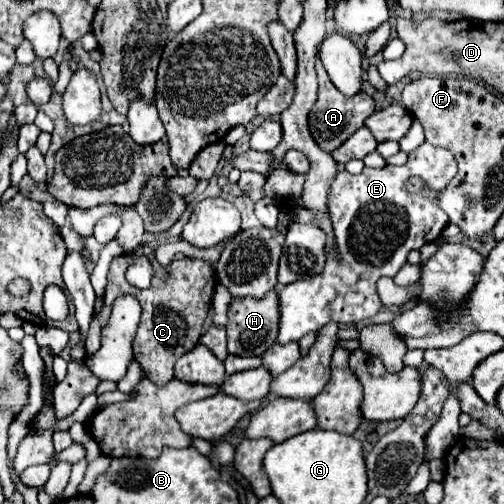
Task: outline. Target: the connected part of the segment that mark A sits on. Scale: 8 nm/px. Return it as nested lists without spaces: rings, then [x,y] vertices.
[[[319,53],[316,54],[315,69],[318,78],[318,101],[316,105],[312,107],[310,115],[308,115],[308,123],[310,123],[310,133],[314,137],[314,141],[318,143],[320,149],[324,149],[326,153],[332,153],[334,149],[338,149],[344,139],[348,139],[354,131],[358,131],[364,121],[374,113],[376,105],[374,105],[374,99],[366,93],[360,93],[360,95],[354,95],[354,97],[344,97],[340,95],[340,91],[332,85],[326,69],[320,61]]]

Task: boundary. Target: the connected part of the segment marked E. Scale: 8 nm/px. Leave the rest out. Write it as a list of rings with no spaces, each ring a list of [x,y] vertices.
[[[422,143],[408,155],[406,165],[394,167],[386,165],[382,169],[364,167],[360,175],[352,175],[348,171],[340,171],[328,191],[328,213],[334,229],[334,245],[328,247],[328,261],[320,275],[300,279],[286,287],[278,287],[280,295],[280,333],[278,343],[300,341],[308,333],[318,333],[330,321],[334,323],[358,323],[374,317],[380,311],[380,299],[376,293],[376,281],[380,277],[394,277],[400,267],[406,263],[406,257],[412,249],[420,249],[426,243],[432,243],[440,237],[442,229],[448,225],[448,217],[434,201],[428,201],[418,195],[408,195],[404,191],[404,183],[410,177],[420,177],[432,189],[444,189],[457,173],[457,162],[454,155],[444,149]]]

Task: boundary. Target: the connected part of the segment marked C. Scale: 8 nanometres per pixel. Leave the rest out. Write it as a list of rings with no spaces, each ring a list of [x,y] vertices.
[[[138,247],[134,253],[124,253],[112,261],[110,273],[108,273],[108,287],[106,287],[106,295],[104,295],[104,305],[102,305],[100,313],[93,317],[86,335],[86,354],[92,355],[100,348],[102,325],[108,319],[112,301],[122,293],[130,293],[142,305],[142,321],[140,321],[140,327],[138,327],[136,337],[134,337],[134,359],[144,367],[144,371],[148,371],[148,377],[152,381],[164,385],[168,379],[174,377],[176,361],[184,353],[188,353],[200,339],[200,329],[202,329],[204,319],[208,315],[212,293],[214,293],[214,265],[204,263],[202,259],[188,259],[186,257],[180,261],[174,259],[164,269],[162,265],[156,263],[156,259],[152,259],[152,265],[154,265],[152,285],[150,285],[150,289],[140,291],[140,289],[132,287],[124,277],[126,267],[134,259],[130,255],[134,255],[134,257],[146,255],[148,257],[148,247],[144,247],[142,251]]]

